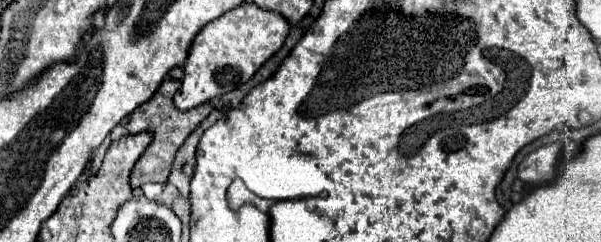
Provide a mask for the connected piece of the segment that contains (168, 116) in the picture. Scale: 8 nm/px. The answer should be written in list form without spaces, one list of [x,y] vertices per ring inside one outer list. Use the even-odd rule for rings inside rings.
[[[164,80],[160,84],[160,88],[154,92],[154,96],[148,102],[144,102],[142,106],[138,106],[138,110],[134,110],[130,114],[128,134],[138,134],[138,132],[144,132],[144,130],[152,132],[152,142],[148,144],[148,148],[144,150],[144,154],[140,156],[136,166],[132,168],[132,174],[130,174],[130,186],[132,188],[138,188],[138,186],[142,186],[146,182],[160,182],[160,184],[164,184],[168,180],[168,176],[170,176],[172,160],[174,160],[176,150],[182,146],[182,142],[190,136],[190,132],[212,110],[210,104],[202,104],[202,106],[196,106],[196,108],[192,108],[188,112],[180,112],[172,104],[172,96],[176,94],[178,88],[180,88],[180,80]]]

